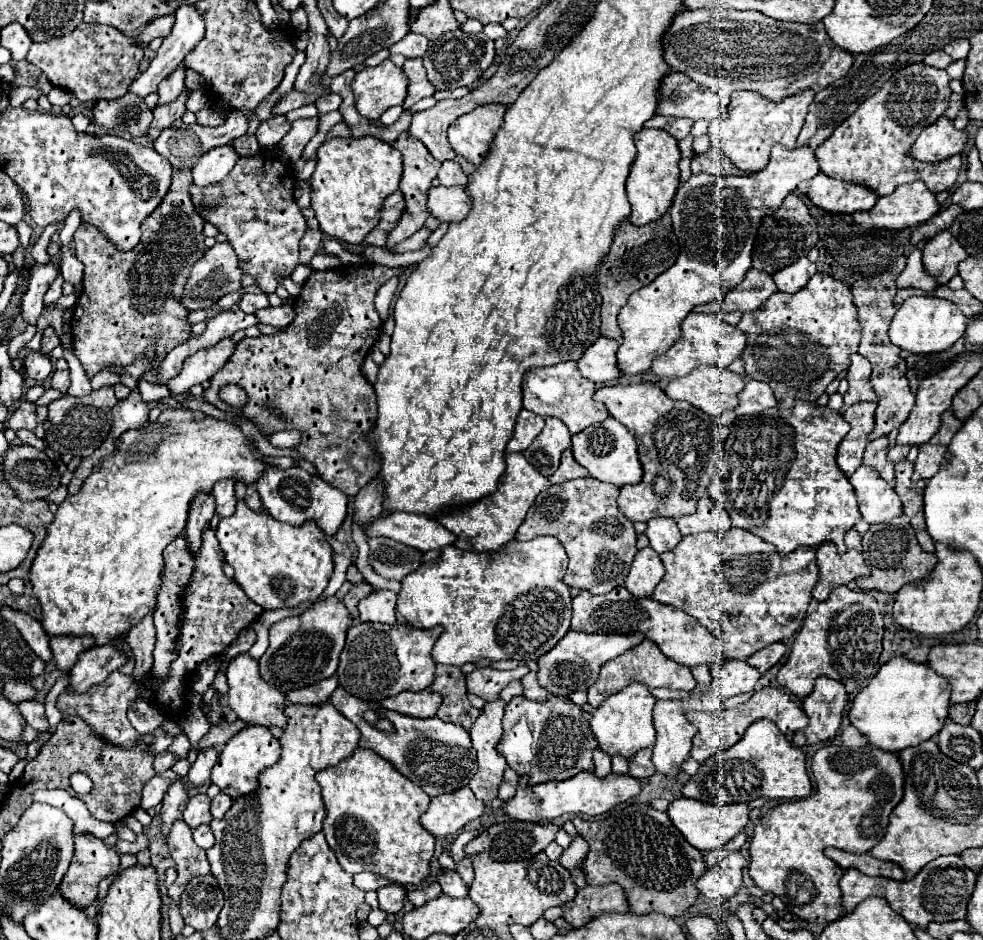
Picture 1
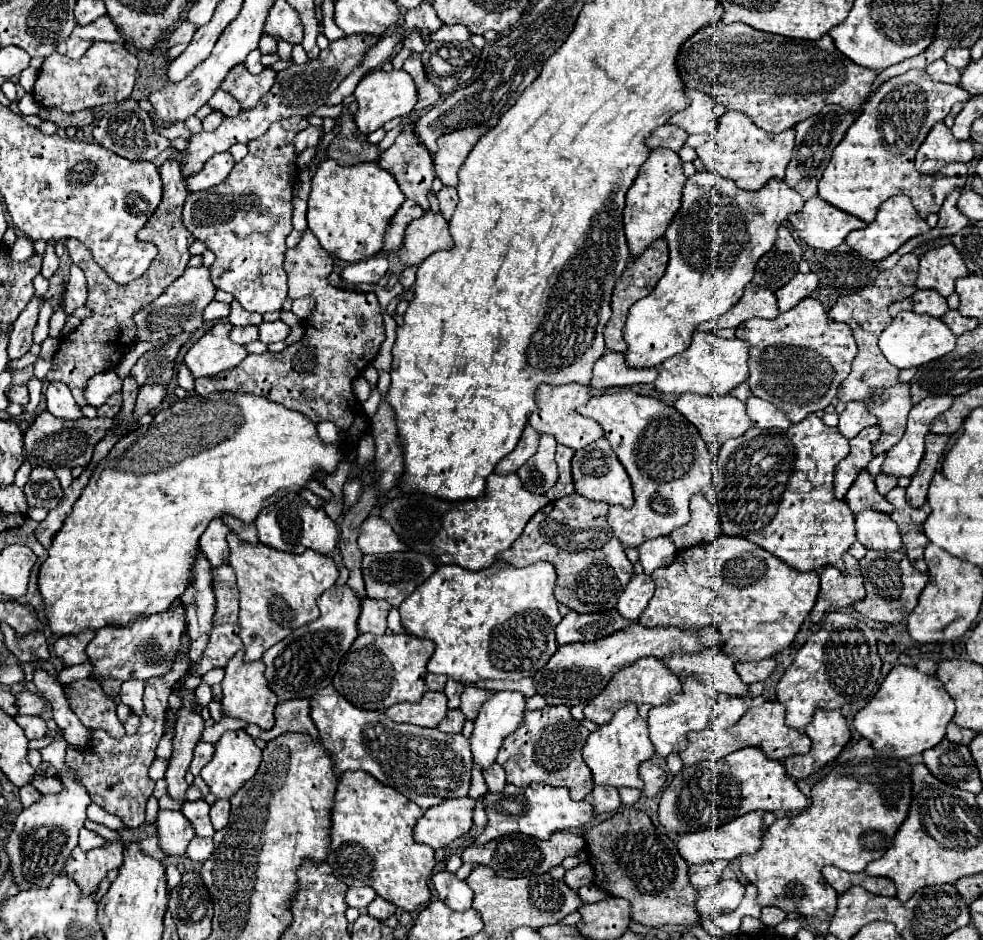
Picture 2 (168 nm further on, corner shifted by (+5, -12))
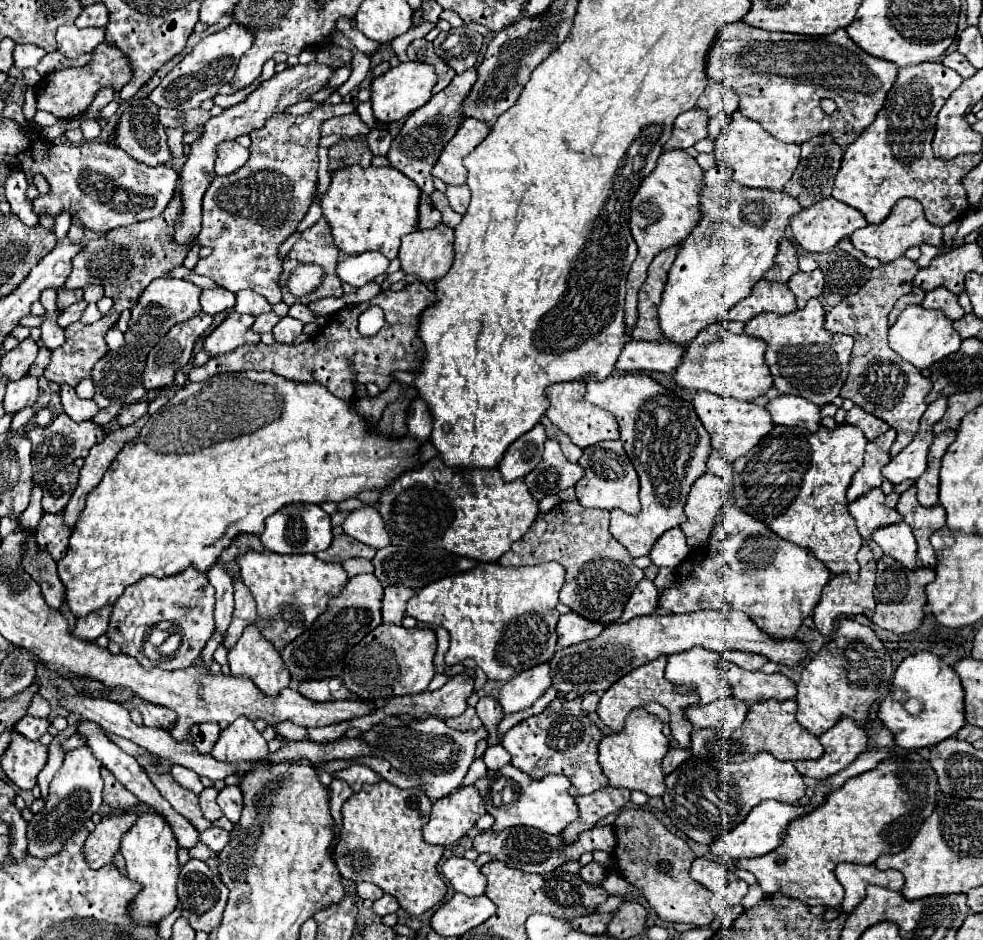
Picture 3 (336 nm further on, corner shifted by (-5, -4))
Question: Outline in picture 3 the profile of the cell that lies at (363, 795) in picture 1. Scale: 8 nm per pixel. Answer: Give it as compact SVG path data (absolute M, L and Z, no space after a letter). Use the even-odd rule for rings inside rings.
M387 780L365 784L343 804L341 844L335 848L335 866L351 882L371 882L397 898L399 906L419 916L443 900L447 886L437 874L437 862L443 846L431 846L423 840L423 826L431 814L431 800L417 788L401 790Z

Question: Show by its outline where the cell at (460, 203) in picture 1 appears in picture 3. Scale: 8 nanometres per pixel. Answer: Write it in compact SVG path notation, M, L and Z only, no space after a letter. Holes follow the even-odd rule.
M445 224L403 236L399 246L401 270L417 276L421 282L439 280L453 262L453 240L453 230Z

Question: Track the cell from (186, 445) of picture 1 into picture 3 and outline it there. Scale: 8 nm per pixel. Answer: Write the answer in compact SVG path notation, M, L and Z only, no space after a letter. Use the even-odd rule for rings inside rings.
M237 372L237 374L215 374L213 380L209 382L187 382L171 400L165 404L159 412L155 412L149 418L149 424L141 430L141 434L117 454L109 470L105 472L101 484L89 492L85 510L81 518L77 520L77 528L71 534L69 548L65 558L57 564L59 566L59 576L65 584L65 600L75 616L87 616L103 606L115 604L117 598L123 594L123 590L143 576L173 576L181 570L185 570L189 564L195 564L201 572L207 572L221 556L225 548L237 538L239 534L261 534L265 528L265 518L275 514L279 508L287 504L323 504L323 502L341 502L347 498L355 498L363 490L383 490L389 482L393 482L397 476L401 476L407 470L417 470L419 466L419 450L421 442L409 436L403 438L393 438L391 434L377 434L377 426L369 424L367 418L357 414L357 410L333 396L323 384L319 382L295 382L295 380L285 380L279 374L273 372Z

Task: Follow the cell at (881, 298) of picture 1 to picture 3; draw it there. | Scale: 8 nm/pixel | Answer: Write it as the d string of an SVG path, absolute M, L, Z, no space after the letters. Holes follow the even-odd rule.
M905 256L893 260L893 264L883 264L871 270L869 280L855 292L845 296L827 316L825 330L839 334L853 334L855 346L851 352L849 376L841 388L841 398L849 398L861 410L885 420L891 428L897 430L897 440L891 446L891 456L897 456L917 434L919 420L927 410L925 396L931 392L933 384L921 374L913 364L905 362L887 344L887 314L895 302L913 290L913 276L917 274L917 264Z

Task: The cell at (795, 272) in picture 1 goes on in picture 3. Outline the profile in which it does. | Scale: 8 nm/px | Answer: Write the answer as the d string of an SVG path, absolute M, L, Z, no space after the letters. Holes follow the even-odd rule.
M817 268L813 272L797 272L787 284L797 296L797 306L803 308L807 300L817 298L821 294L825 280L823 280L823 272Z

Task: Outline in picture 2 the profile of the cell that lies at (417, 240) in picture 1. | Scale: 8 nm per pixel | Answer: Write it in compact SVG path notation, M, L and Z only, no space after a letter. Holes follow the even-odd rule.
M373 256L355 264L349 264L341 278L349 284L375 284L389 270L389 262L383 256Z

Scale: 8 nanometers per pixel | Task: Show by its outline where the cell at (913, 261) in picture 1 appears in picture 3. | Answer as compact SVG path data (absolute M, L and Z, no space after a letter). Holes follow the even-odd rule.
M935 288L933 292L927 292L923 298L923 306L941 310L949 320L959 320L965 314L957 298L947 288Z

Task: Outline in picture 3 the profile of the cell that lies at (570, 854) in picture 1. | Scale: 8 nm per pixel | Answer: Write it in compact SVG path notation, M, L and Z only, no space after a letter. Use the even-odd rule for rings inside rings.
M589 862L587 866L581 868L581 878L587 882L587 884L601 884L605 878L607 878L607 872L601 864L597 862Z

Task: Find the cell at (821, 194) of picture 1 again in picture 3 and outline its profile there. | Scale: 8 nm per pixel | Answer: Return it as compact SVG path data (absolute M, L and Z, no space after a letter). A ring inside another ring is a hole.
M835 198L829 200L821 200L817 204L813 204L813 208L801 210L797 216L793 216L789 220L789 228L791 228L791 236L793 240L807 252L827 252L831 250L839 240L849 238L855 230L867 226L867 220L861 216L861 212L857 212L851 206L845 206L843 202L837 202Z

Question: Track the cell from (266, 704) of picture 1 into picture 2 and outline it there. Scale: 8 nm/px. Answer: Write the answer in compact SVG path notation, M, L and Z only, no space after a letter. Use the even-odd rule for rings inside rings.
M239 650L229 664L225 666L225 678L221 682L223 688L223 714L231 718L241 718L249 724L257 724L261 730L271 730L275 726L273 710L277 706L277 696L267 688L267 680L263 676L265 664L261 660L257 662L243 662L243 650Z

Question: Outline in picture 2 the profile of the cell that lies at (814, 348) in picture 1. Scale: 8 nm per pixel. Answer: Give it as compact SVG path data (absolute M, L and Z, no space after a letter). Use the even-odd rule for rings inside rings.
M807 296L795 308L785 314L779 314L773 320L751 318L737 328L737 338L749 342L749 378L747 384L757 398L763 398L777 406L791 422L803 420L807 414L825 410L837 394L839 384L849 376L851 362L857 354L853 332L847 324L829 320L827 308L819 300Z

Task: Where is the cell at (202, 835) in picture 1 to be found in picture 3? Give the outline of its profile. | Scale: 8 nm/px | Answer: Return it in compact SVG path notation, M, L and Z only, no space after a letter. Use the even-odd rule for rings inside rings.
M211 826L211 828L207 828L207 830L201 832L201 842L207 844L211 850L221 852L229 844L229 832L221 830L217 826Z

